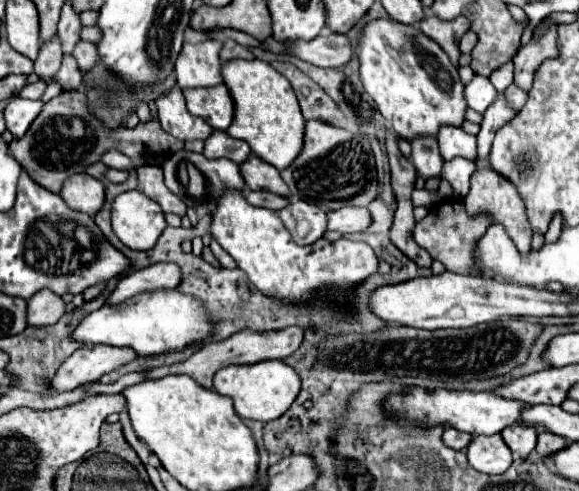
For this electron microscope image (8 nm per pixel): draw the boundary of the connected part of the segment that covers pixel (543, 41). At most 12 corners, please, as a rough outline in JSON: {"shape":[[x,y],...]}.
{"shape":[[557,23],[515,55],[515,85],[529,91],[537,67],[557,55]]}

